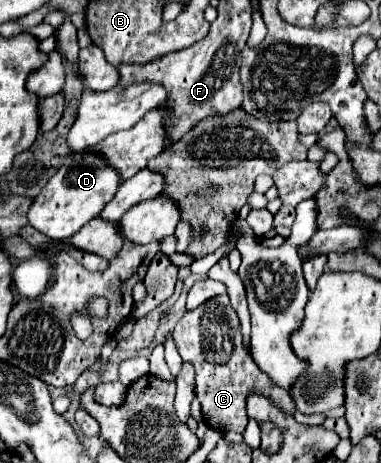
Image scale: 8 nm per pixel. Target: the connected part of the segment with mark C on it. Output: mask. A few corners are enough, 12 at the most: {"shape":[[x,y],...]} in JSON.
{"shape":[[226,294],[172,336],[210,428],[242,434],[248,392],[294,412],[246,352]]}

